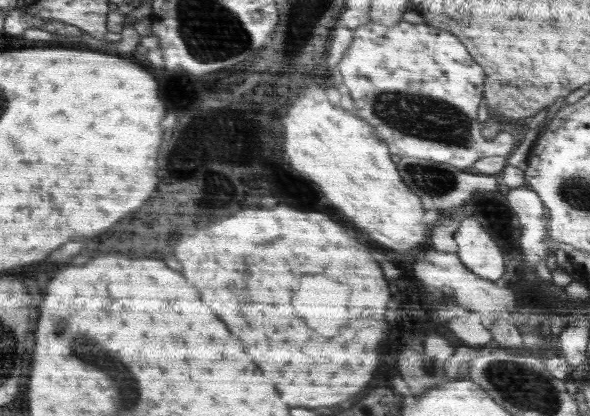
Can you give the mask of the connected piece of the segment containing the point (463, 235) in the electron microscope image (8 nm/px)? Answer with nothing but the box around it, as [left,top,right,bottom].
[454,219,502,281]

